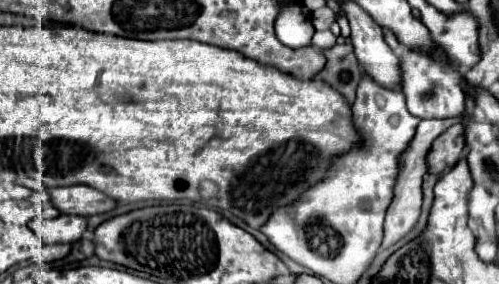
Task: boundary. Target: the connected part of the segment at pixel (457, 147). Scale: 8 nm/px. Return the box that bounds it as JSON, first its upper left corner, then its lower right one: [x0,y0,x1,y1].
[429,125,465,173]

